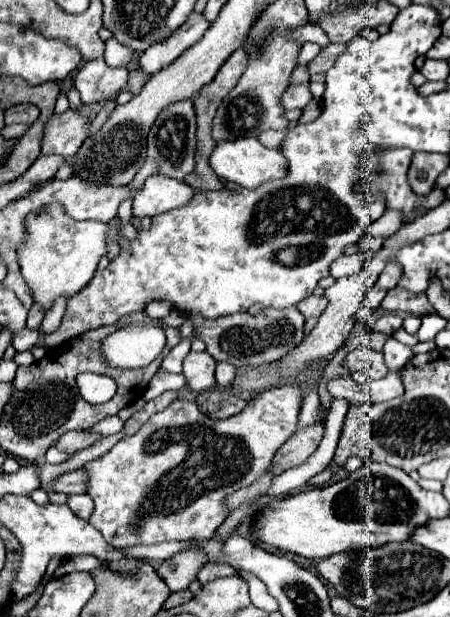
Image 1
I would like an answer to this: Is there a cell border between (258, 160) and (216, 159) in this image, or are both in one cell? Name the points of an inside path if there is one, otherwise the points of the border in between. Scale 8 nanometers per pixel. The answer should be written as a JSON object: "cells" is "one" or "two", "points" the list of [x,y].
{"cells":"one","points":[[257,161]]}

